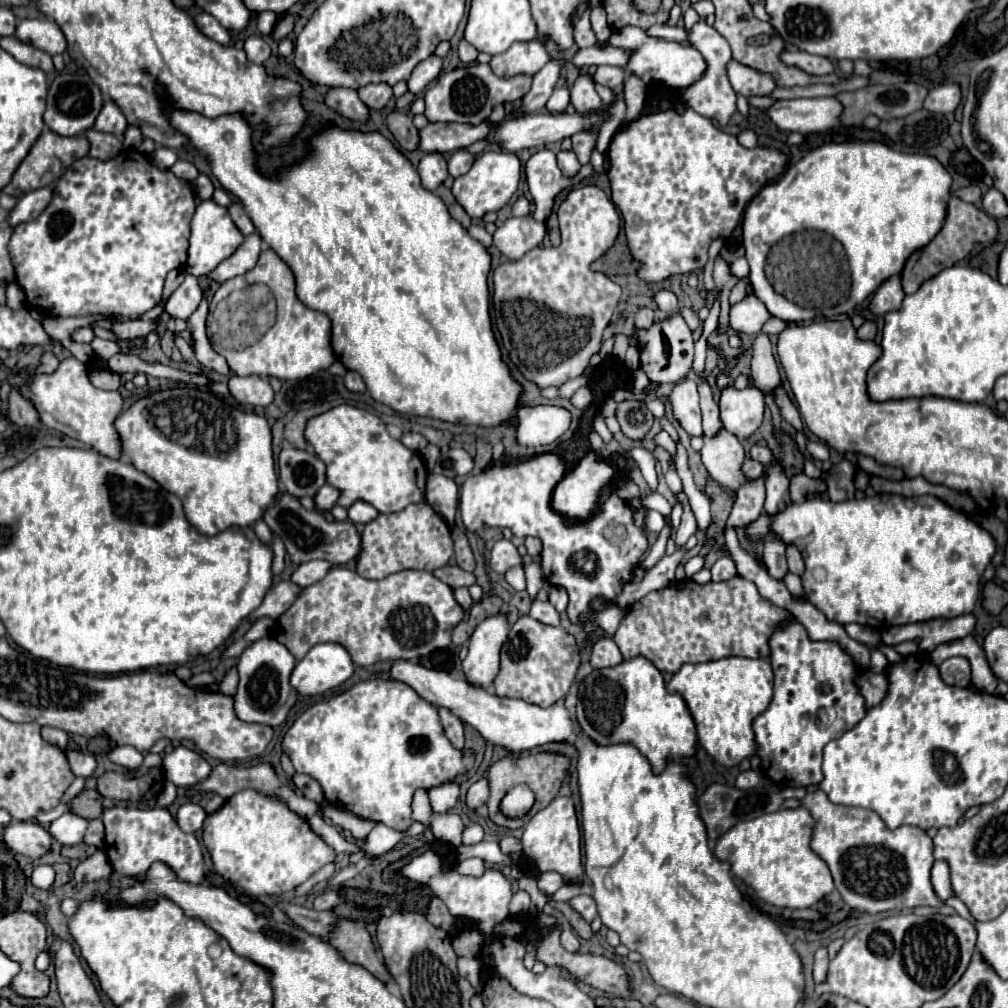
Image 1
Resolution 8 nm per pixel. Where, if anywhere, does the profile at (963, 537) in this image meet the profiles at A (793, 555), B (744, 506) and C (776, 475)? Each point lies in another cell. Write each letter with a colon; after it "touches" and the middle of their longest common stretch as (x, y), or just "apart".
A: touches (800, 554)
B: touches (754, 520)
C: touches (777, 512)

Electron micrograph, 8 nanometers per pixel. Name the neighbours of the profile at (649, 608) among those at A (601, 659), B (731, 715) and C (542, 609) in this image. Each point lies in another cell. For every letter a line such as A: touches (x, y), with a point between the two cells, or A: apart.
A: touches (618, 647)
B: touches (720, 658)
C: apart

